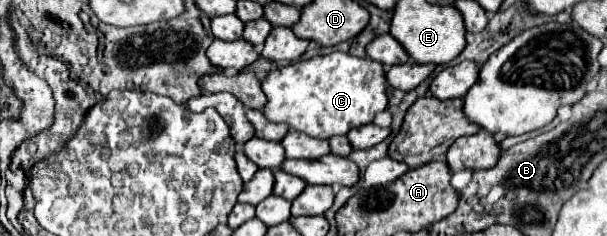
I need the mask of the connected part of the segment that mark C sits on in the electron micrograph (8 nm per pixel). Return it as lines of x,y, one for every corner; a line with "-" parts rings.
344,52
286,64
268,74
262,90
268,96
262,112
270,122
288,124
292,130
320,140
346,134
354,126
370,124
374,116
388,106
384,66
376,60
356,58

